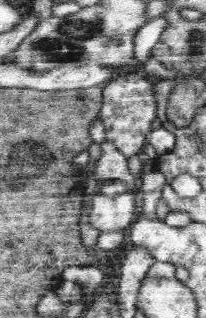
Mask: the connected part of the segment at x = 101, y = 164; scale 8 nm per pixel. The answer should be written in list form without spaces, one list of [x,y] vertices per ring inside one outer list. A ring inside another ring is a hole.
[[[109,140],[100,144],[102,154],[96,161],[92,172],[87,173],[87,177],[94,174],[94,177],[102,182],[109,179],[117,179],[126,182],[127,191],[137,190],[135,184],[135,173],[131,174],[127,168],[127,158],[119,152],[119,149]]]

